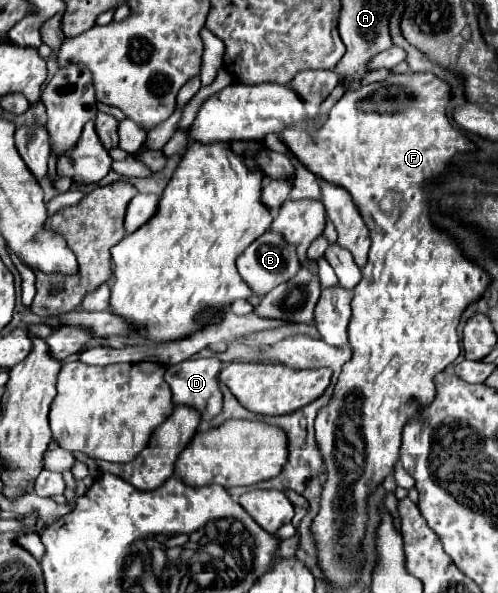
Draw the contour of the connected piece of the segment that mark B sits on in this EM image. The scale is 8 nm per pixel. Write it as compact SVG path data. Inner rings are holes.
M263 233L259 239L255 239L249 249L245 249L243 257L239 257L237 261L237 271L241 275L241 279L251 287L251 291L257 297L267 295L271 289L275 289L277 285L281 285L283 281L289 281L297 271L299 271L301 263L297 259L295 247L285 245L283 237L277 237L277 233Z

